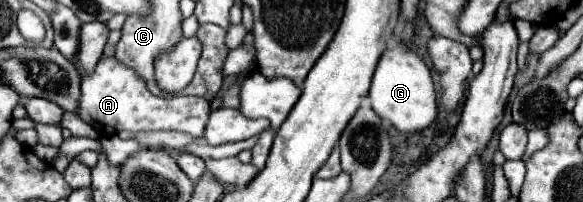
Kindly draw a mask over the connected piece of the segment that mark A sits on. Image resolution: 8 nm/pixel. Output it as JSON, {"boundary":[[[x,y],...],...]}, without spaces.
{"boundary":[[[101,56],[95,70],[81,80],[81,112],[79,116],[93,124],[101,134],[113,136],[119,132],[155,132],[155,130],[177,130],[187,132],[195,138],[203,136],[209,120],[209,102],[201,96],[187,96],[167,100],[149,92],[145,80],[121,64],[115,56]]]}

